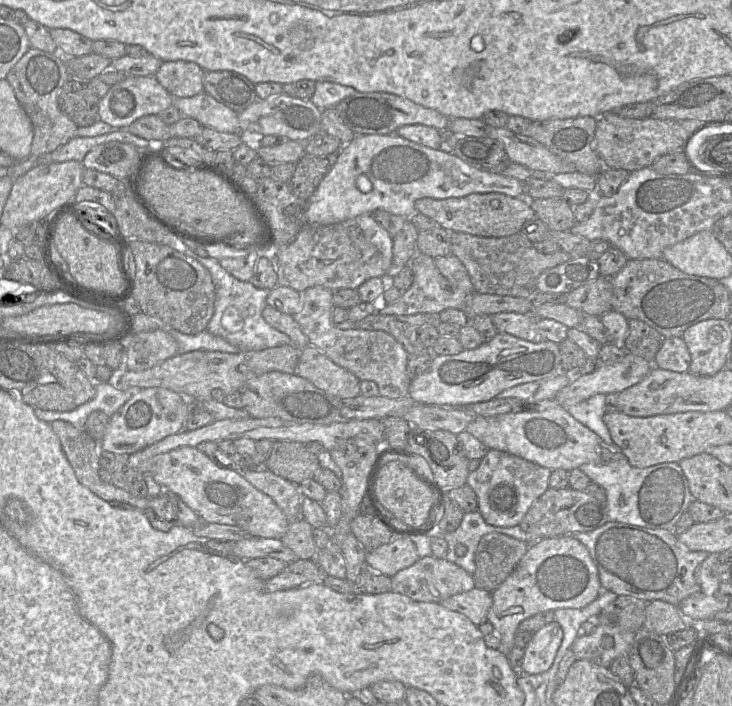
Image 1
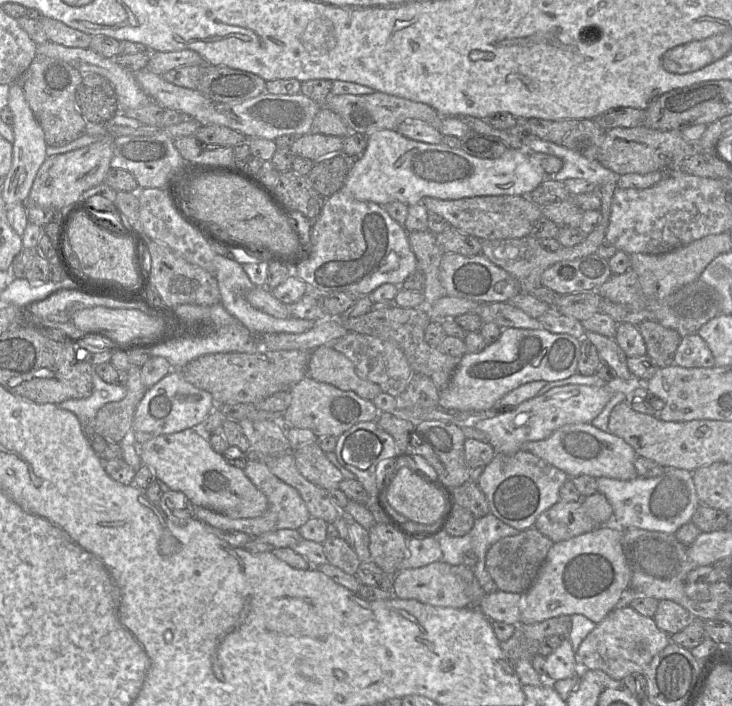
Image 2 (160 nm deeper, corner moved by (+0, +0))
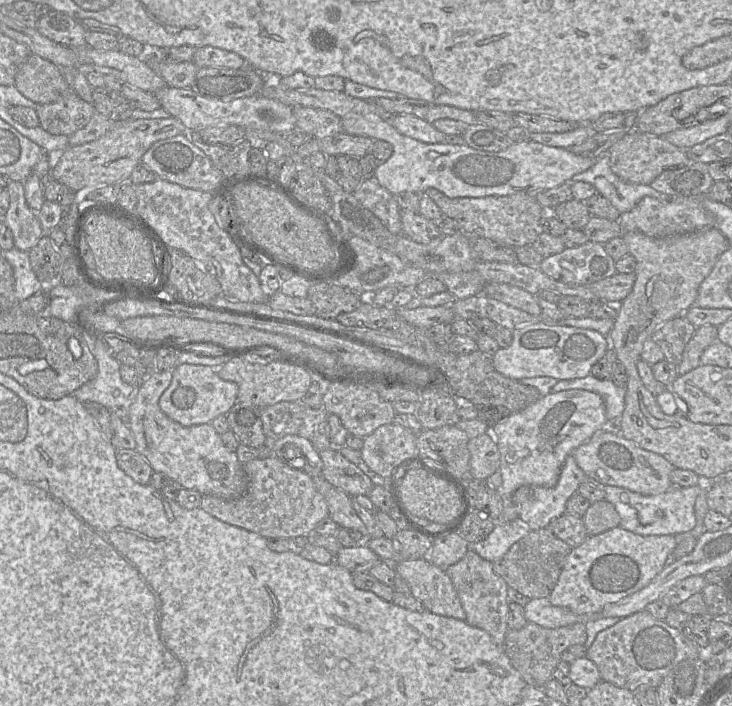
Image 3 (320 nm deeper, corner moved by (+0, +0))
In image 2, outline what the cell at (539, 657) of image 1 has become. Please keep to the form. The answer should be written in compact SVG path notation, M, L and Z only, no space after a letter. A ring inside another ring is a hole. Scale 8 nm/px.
M564 638L561 644L545 657L545 672L547 681L551 682L579 675L580 667L569 638Z

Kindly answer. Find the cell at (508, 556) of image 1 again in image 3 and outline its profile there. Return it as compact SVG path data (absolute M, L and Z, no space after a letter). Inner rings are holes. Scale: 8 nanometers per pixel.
M548 528L533 530L515 542L501 560L494 561L494 571L509 587L529 599L548 598L571 550L572 547L557 538Z

